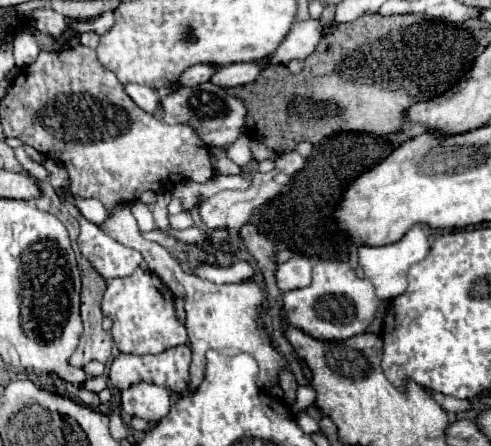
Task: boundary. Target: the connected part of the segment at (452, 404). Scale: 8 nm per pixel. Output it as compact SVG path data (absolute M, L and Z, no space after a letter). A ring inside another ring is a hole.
M429 392L433 396L433 400L447 412L461 412L461 410L467 410L469 408L469 400L457 400L453 396L445 396L445 394L439 394L439 392Z

